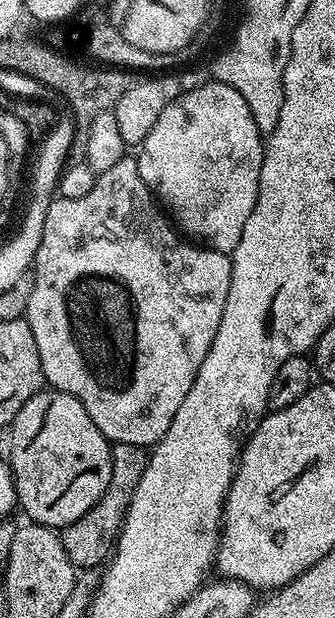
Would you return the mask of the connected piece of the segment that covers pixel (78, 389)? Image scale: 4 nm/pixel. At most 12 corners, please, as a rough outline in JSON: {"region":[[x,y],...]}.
{"region":[[115,161],[54,198],[24,317],[110,444],[171,429],[232,258]]}

